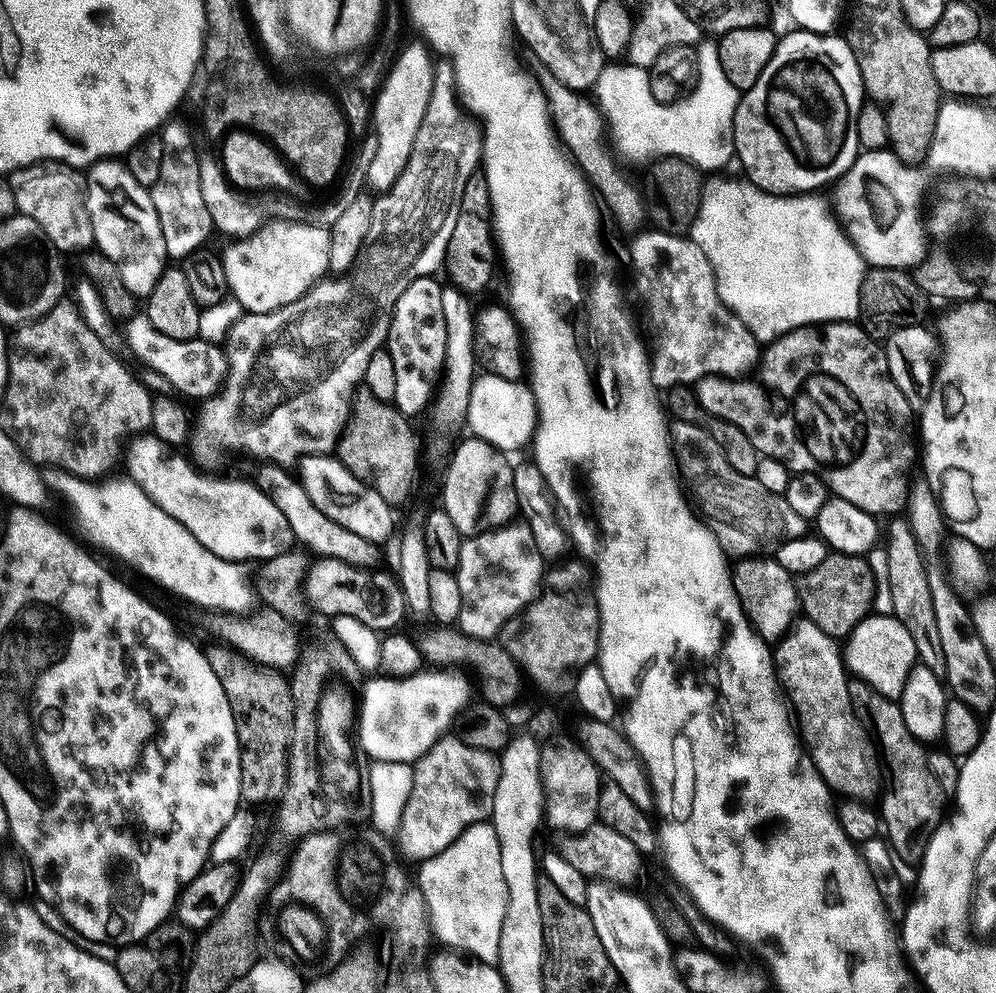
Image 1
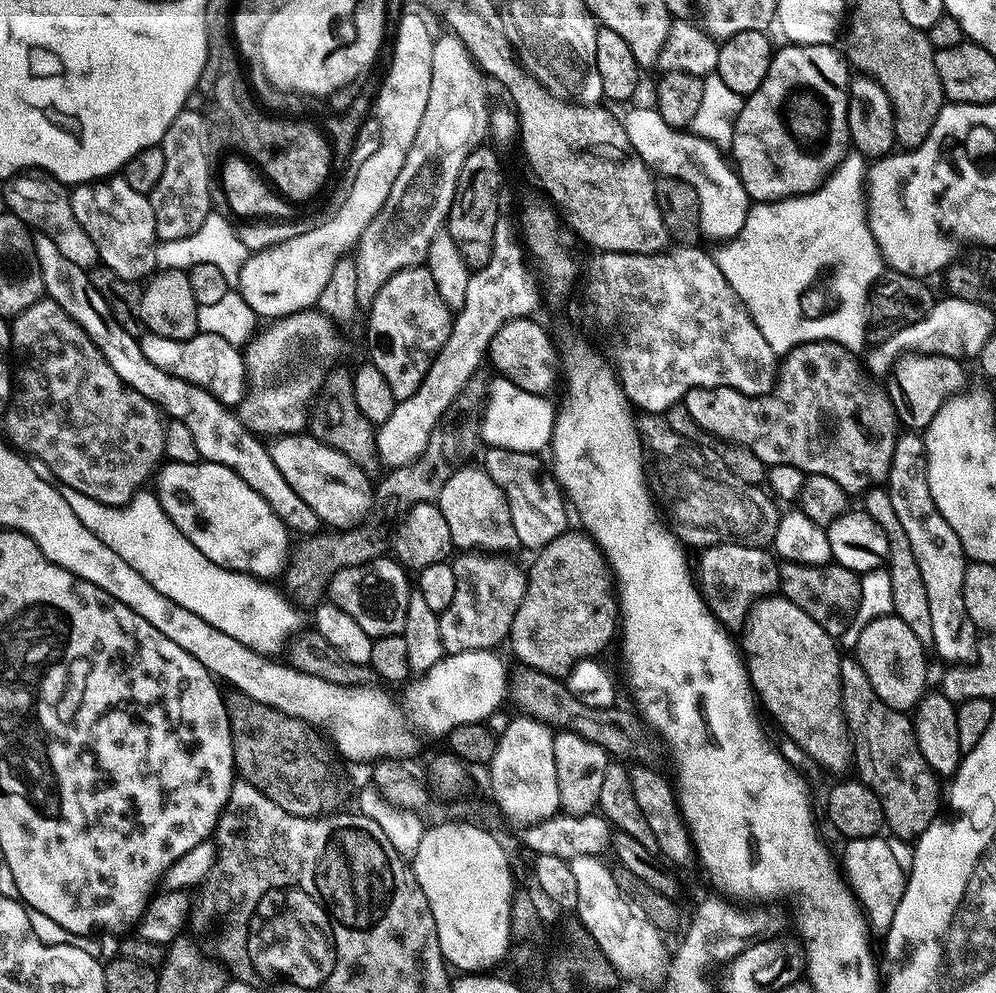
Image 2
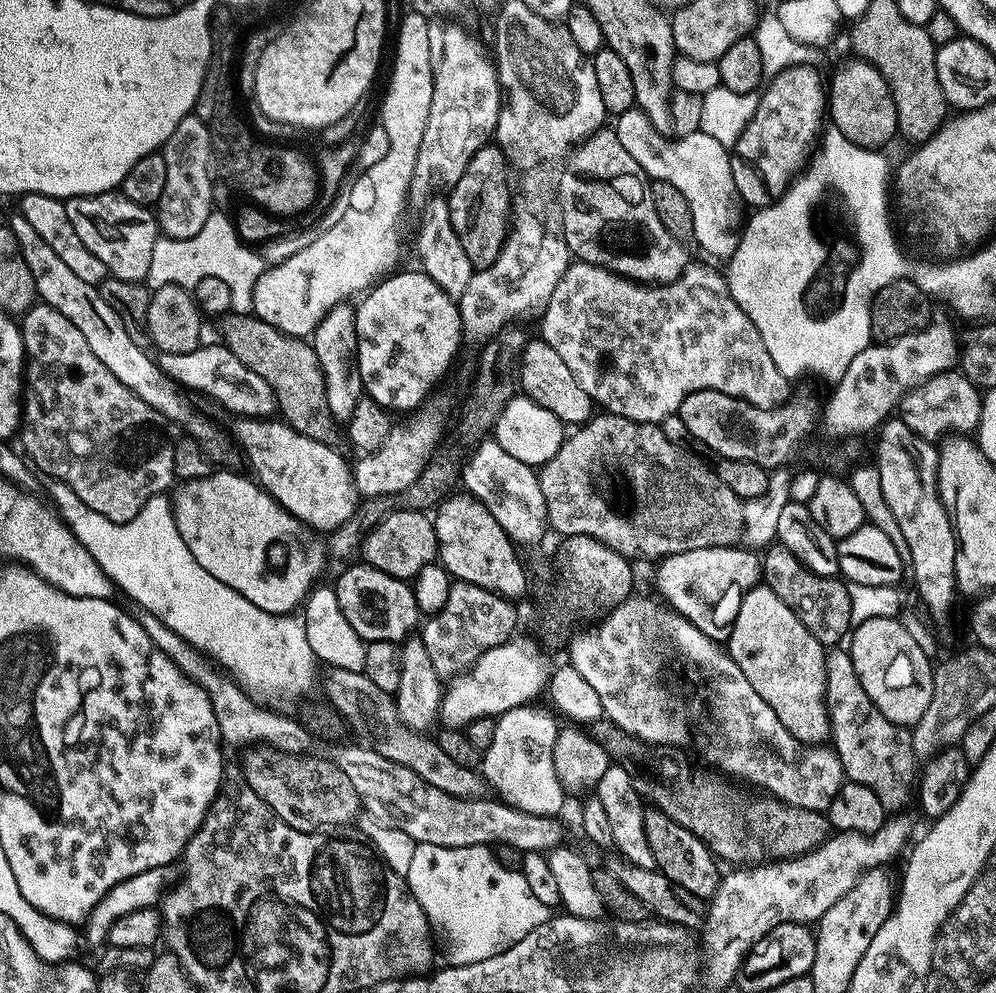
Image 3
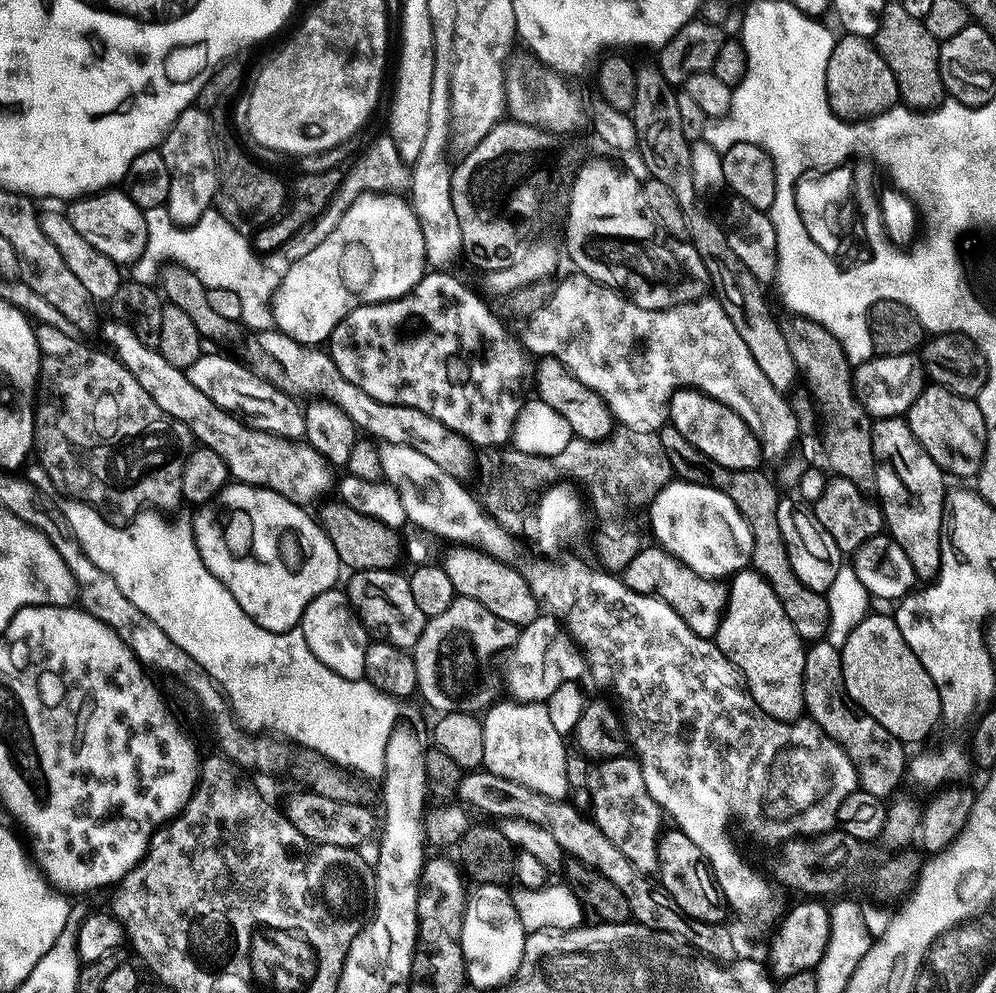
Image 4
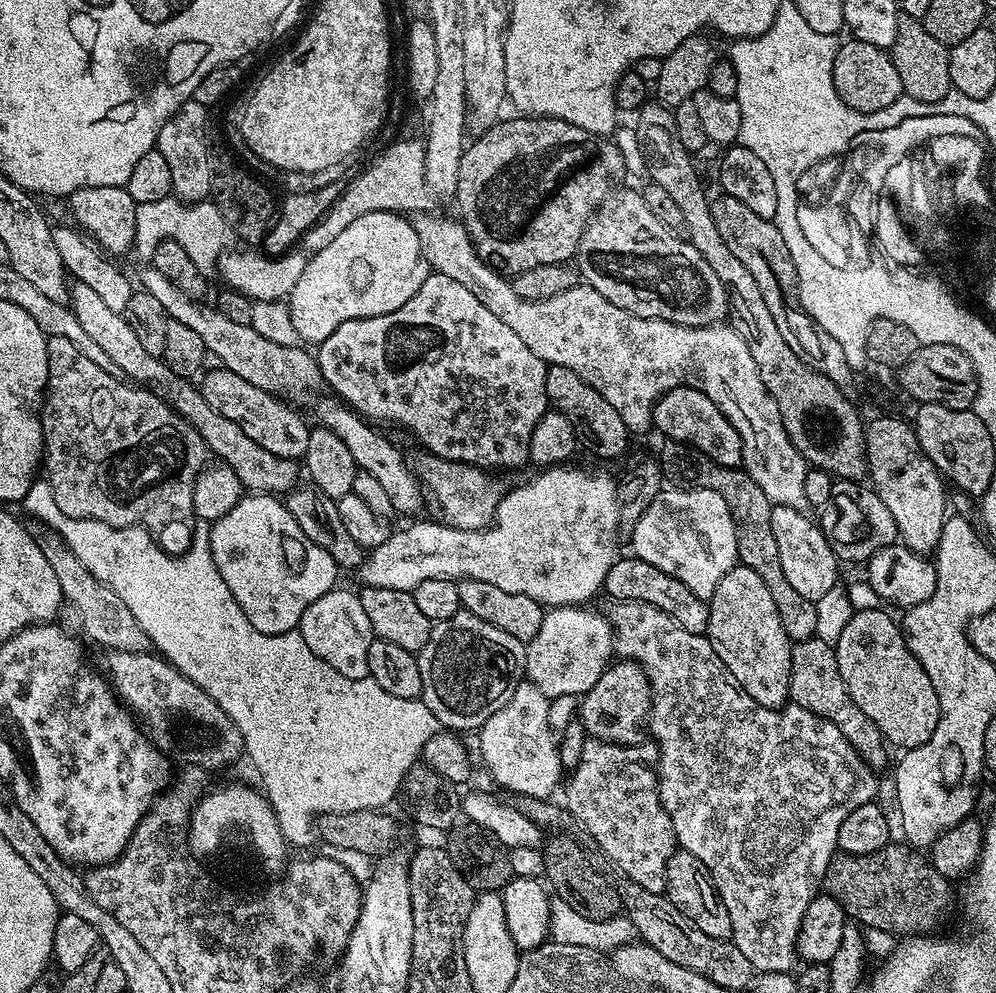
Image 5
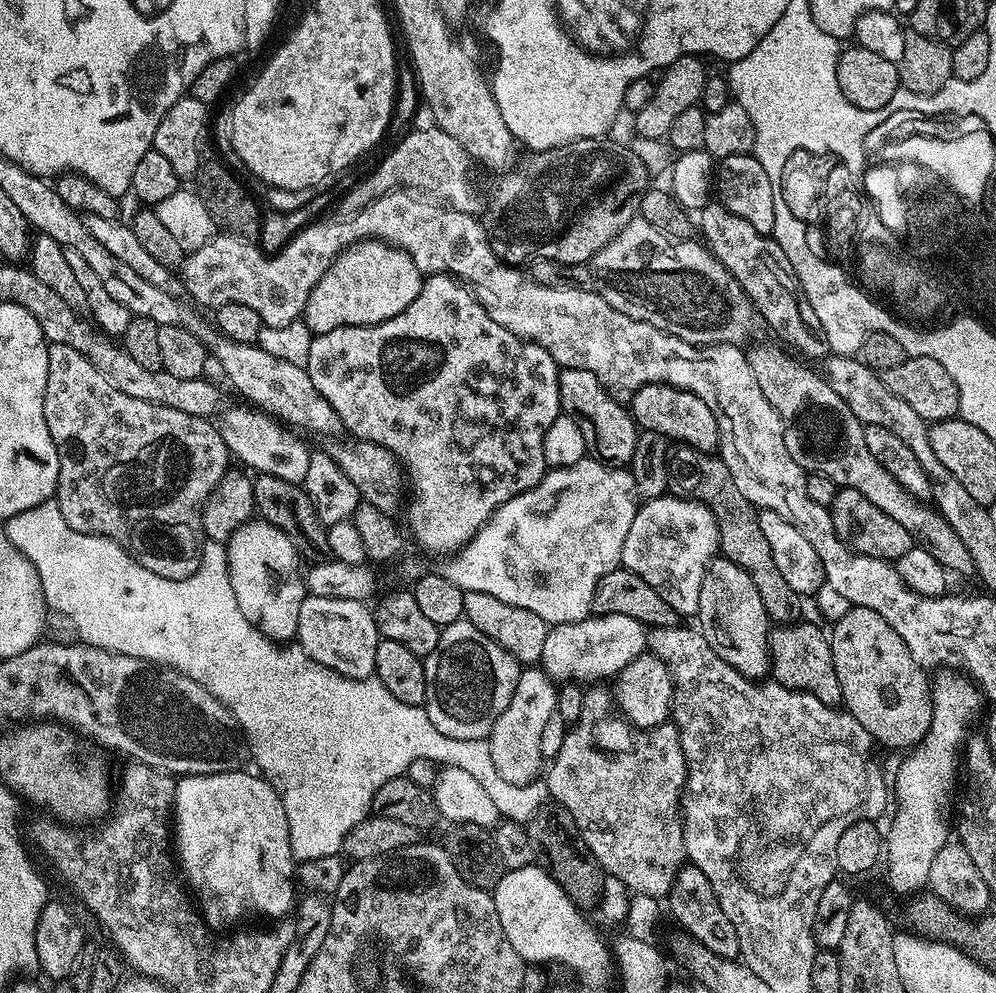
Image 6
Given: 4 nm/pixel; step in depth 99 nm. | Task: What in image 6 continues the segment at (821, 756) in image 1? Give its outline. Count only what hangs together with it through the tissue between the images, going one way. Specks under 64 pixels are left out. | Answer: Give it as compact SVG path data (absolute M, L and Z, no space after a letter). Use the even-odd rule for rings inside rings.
M717 558L708 565L702 578L695 619L700 620L698 631L706 638L710 650L722 658L722 662L734 666L734 670L750 680L759 681L769 675L770 621L766 606L762 606L762 597L758 595L758 586L754 586L754 578L750 578L742 566L723 558Z

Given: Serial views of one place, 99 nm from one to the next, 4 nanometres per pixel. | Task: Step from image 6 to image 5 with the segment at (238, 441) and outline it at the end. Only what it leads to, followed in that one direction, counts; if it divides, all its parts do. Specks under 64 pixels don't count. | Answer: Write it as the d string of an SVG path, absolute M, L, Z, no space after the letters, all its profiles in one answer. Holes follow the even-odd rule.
M216 366L213 372L203 373L204 381L199 381L201 394L222 414L222 418L230 418L249 438L254 438L258 446L270 450L270 454L278 454L280 458L299 461L306 454L306 446L310 442L310 424L303 420L292 408L287 408L279 395L262 390L246 378L238 378L230 369ZM308 423L308 424L307 424Z

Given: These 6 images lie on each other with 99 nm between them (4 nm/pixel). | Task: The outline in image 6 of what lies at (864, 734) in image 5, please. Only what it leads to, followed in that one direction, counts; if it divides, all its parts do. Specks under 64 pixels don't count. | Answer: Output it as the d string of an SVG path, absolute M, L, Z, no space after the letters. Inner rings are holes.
M797 622L771 629L768 638L770 676L773 681L796 692L814 694L823 704L836 706L841 703L838 674L834 670L834 658L829 637L816 624Z

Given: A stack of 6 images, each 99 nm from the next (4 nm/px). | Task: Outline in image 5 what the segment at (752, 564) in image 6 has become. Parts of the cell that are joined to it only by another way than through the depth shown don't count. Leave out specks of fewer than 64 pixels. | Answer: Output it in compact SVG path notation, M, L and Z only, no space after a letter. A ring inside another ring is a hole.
M665 439L660 448L658 459L660 470L665 477L668 476L673 485L685 488L701 488L702 490L714 490L714 494L722 494L726 506L736 523L736 537L738 538L739 563L745 564L770 590L770 598L774 598L774 606L778 606L778 618L782 618L782 630L786 630L789 640L808 640L816 635L817 625L816 601L810 598L802 598L794 586L790 586L786 579L786 573L782 571L782 561L778 558L778 542L774 538L774 530L770 530L770 514L772 504L762 494L758 482L750 478L743 467L727 468L718 462L714 462L706 454L702 454L697 448L690 447L677 440Z

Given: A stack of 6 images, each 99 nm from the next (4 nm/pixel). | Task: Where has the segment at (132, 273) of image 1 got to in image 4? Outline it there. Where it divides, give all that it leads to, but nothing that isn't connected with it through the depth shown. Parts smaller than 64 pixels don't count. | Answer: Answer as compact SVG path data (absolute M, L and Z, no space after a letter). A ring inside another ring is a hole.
M123 190L93 192L73 199L66 208L66 215L74 230L78 230L78 234L82 234L82 238L86 238L94 250L102 250L106 258L121 266L135 264L148 244L148 226L144 214L145 209L134 206Z

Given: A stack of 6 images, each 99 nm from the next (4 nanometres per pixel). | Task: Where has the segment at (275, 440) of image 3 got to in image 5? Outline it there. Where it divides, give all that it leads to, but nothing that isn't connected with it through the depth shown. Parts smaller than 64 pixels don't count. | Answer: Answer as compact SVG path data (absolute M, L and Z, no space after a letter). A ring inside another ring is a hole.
M78 280L71 285L70 307L78 318L79 324L86 329L88 337L114 361L117 371L139 385L151 386L163 399L167 400L182 419L190 422L198 430L209 453L219 463L230 466L234 474L238 474L240 483L249 493L287 494L297 487L301 479L299 476L302 476L302 468L297 461L280 458L278 454L270 454L270 450L258 446L254 438L249 438L242 431L242 426L230 422L230 418L222 418L222 414L218 414L218 410L214 410L210 402L206 402L206 398L195 383L177 378L164 365L161 357L148 353L142 347L142 342L138 342L138 334L134 334L127 315L110 310L110 306L106 306L106 302L102 302L102 297L91 286L86 286L86 282Z

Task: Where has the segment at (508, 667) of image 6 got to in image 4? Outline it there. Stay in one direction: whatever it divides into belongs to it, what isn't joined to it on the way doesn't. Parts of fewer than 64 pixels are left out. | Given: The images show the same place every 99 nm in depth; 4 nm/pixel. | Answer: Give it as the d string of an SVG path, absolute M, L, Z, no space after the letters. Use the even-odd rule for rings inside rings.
M457 596L442 610L442 614L425 619L422 638L418 638L416 658L416 687L436 714L447 712L479 713L497 699L488 685L488 663L496 655L515 644L521 629L510 622L502 622L498 614L490 614L482 602Z

